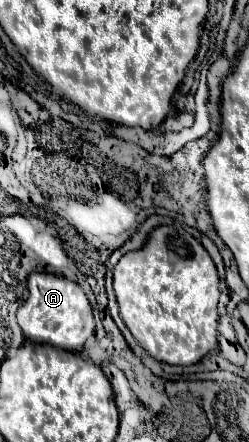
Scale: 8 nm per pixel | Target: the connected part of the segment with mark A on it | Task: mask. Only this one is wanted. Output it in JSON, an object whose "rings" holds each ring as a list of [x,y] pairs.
{"rings":[[[33,272],[27,280],[27,288],[29,298],[17,310],[17,322],[23,334],[39,344],[51,344],[69,352],[79,352],[85,340],[95,332],[93,310],[81,286],[55,274]]]}

